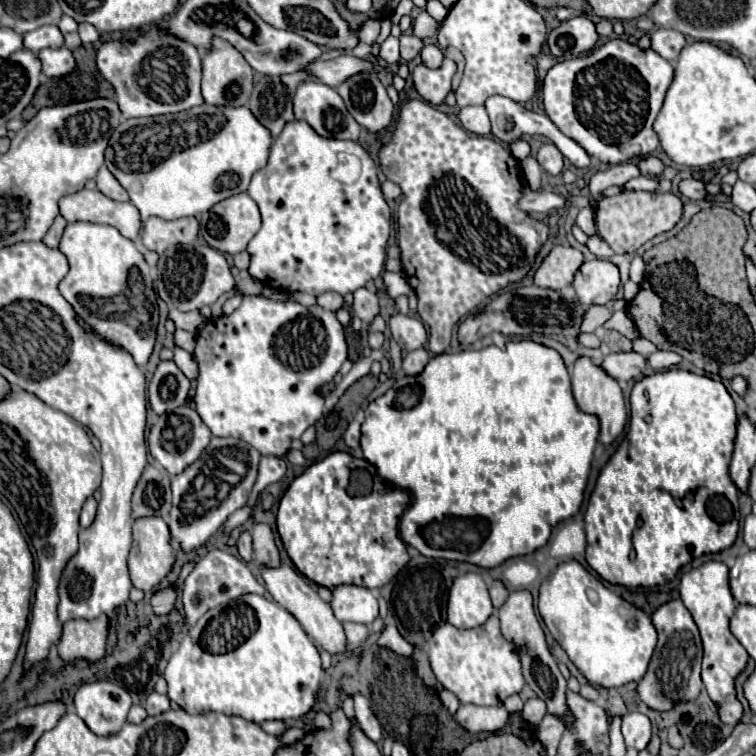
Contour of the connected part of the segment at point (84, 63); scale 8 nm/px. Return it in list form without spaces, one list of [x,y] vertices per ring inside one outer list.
[[[80,46],[74,50],[76,68],[64,78],[52,78],[40,84],[34,96],[34,108],[58,106],[70,102],[82,102],[92,98],[114,98],[112,86],[102,78],[96,68],[96,52],[92,46]]]

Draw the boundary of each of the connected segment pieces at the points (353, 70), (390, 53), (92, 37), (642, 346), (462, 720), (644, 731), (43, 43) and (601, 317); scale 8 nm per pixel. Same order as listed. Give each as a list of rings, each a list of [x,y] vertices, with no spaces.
[[[342,54],[332,60],[316,60],[308,66],[308,70],[324,84],[336,88],[350,76],[356,76],[360,72],[376,72],[374,62],[366,58],[356,58],[354,54]]]
[[[388,36],[382,46],[380,46],[380,58],[386,60],[388,64],[398,64],[400,62],[400,48],[398,48],[398,38]]]
[[[80,24],[78,34],[80,34],[84,44],[96,44],[100,40],[100,34],[98,34],[98,30],[92,24]]]
[[[638,338],[638,340],[634,340],[634,344],[632,344],[632,352],[640,352],[642,356],[648,356],[648,354],[652,354],[652,352],[656,352],[658,348],[652,344],[652,342],[648,342],[648,340],[644,340],[644,338]]]
[[[464,704],[456,712],[456,722],[468,732],[496,732],[508,722],[508,710],[500,706],[474,706]]]
[[[630,712],[622,716],[622,734],[628,748],[644,750],[650,742],[650,720],[644,714]]]
[[[54,24],[44,26],[44,28],[36,28],[36,30],[24,34],[24,46],[32,52],[40,52],[44,48],[62,48],[64,34]]]
[[[590,306],[586,310],[584,322],[582,322],[582,332],[596,332],[596,328],[600,328],[606,320],[610,320],[612,310],[608,306]]]

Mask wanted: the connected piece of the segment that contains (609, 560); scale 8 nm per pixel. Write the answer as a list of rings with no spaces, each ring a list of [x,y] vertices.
[[[666,370],[666,372],[656,372],[652,376],[644,376],[638,380],[632,388],[630,394],[630,406],[632,406],[632,420],[626,438],[620,442],[618,450],[614,456],[608,460],[608,464],[602,468],[596,488],[590,494],[590,502],[584,514],[584,530],[588,548],[586,548],[586,560],[592,570],[596,570],[606,582],[610,584],[620,584],[620,586],[658,586],[670,582],[670,578],[676,576],[676,572],[688,564],[690,560],[702,556],[702,554],[714,554],[720,550],[726,550],[728,546],[734,544],[738,536],[738,522],[740,522],[740,506],[738,506],[738,488],[732,482],[728,474],[728,464],[734,448],[734,438],[736,438],[736,410],[734,410],[734,400],[724,388],[722,382],[712,380],[708,376],[698,376],[688,370]]]

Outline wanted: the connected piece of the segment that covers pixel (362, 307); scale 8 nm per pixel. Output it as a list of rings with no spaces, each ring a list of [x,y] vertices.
[[[358,288],[354,292],[354,304],[352,304],[352,312],[356,316],[360,316],[360,320],[370,326],[372,320],[380,314],[380,304],[378,304],[378,296],[368,290],[368,288]]]

